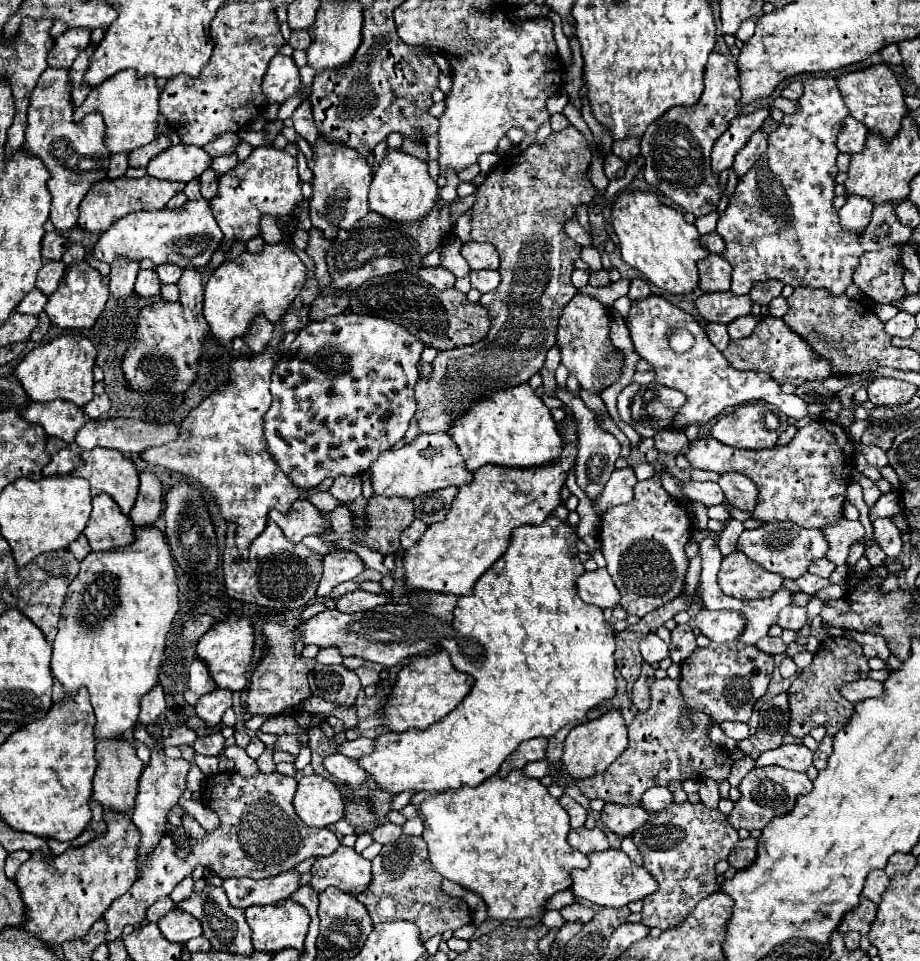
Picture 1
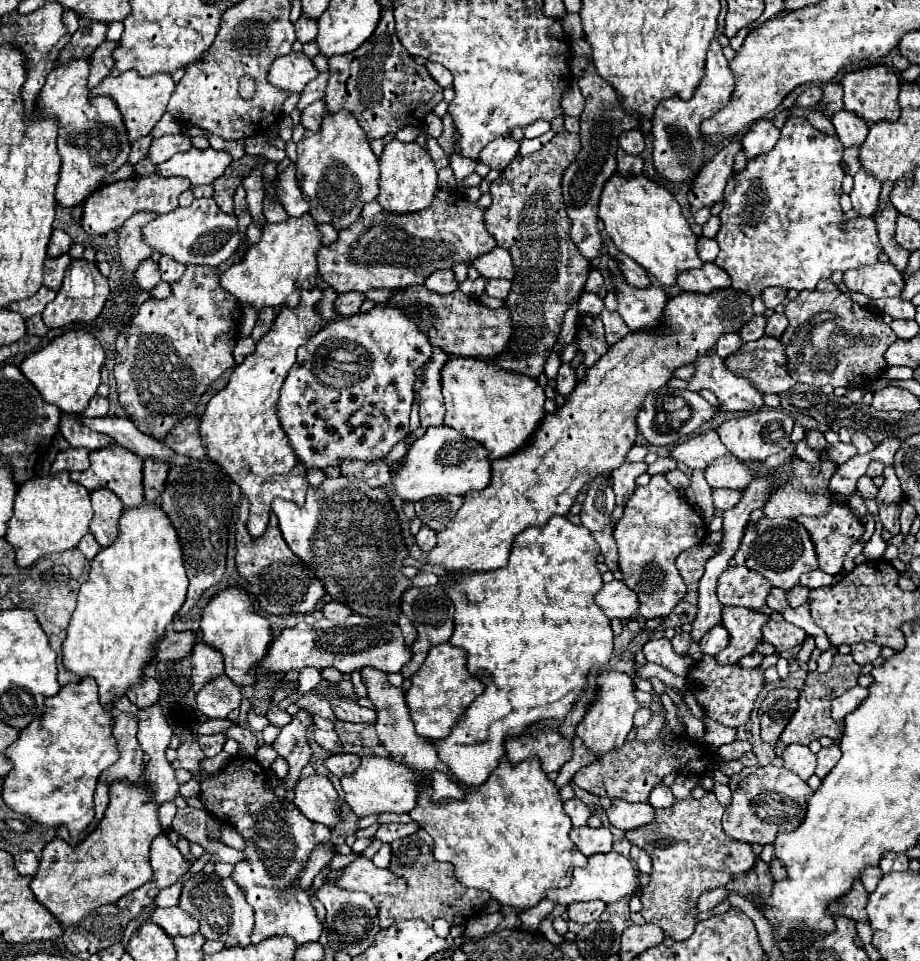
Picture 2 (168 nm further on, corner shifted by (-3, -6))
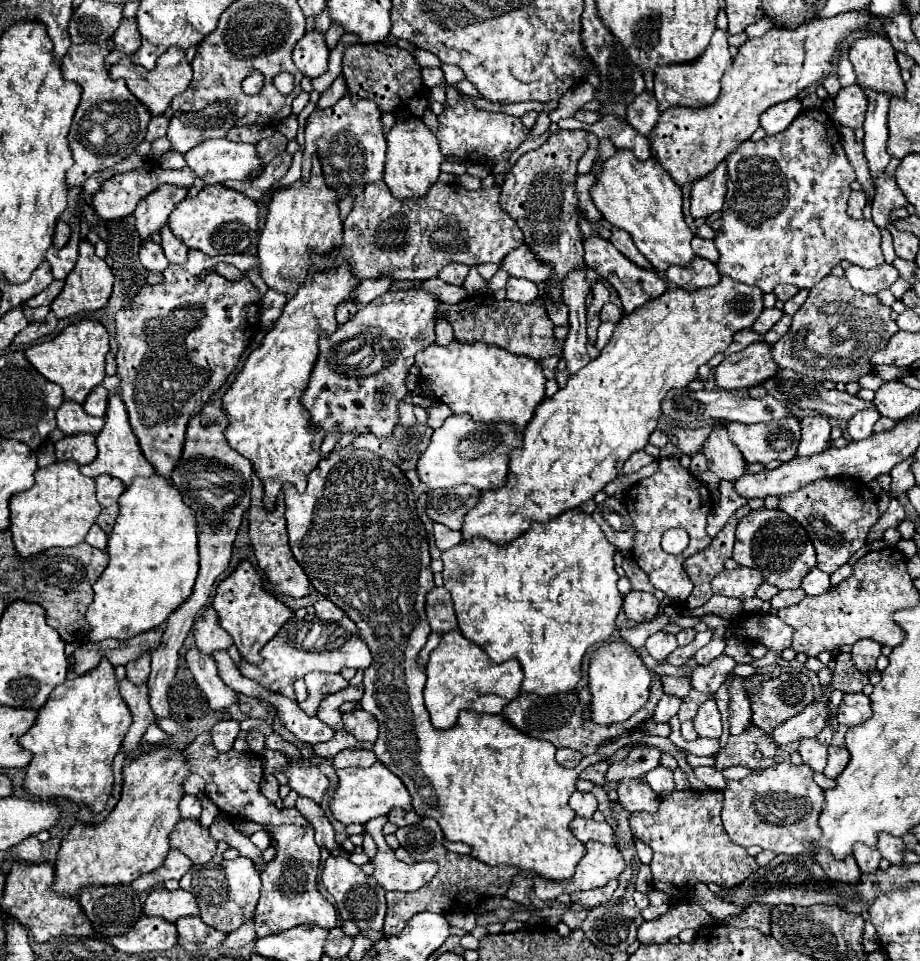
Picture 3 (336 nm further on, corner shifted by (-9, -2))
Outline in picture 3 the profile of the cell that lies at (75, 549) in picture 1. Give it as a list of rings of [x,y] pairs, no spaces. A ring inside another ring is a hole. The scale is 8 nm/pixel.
[[[94,524],[92,528],[90,528],[90,532],[86,534],[86,542],[90,544],[90,546],[94,546],[94,548],[100,548],[100,550],[106,550],[106,542],[108,542],[108,536],[100,530],[100,526],[98,524]]]

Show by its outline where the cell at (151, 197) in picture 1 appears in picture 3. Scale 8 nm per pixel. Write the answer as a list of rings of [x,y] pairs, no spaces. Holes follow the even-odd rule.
[[[148,160],[148,162],[142,164],[142,168],[136,168],[136,170],[126,172],[126,174],[116,174],[110,180],[106,180],[102,184],[102,188],[92,196],[92,206],[102,220],[120,220],[120,218],[130,216],[134,212],[138,200],[146,198],[158,186],[174,184],[174,186],[180,186],[180,188],[190,188],[194,184],[194,180],[196,180],[196,172],[192,172],[188,166],[182,168],[182,170],[166,170],[166,168],[160,168],[158,162]]]

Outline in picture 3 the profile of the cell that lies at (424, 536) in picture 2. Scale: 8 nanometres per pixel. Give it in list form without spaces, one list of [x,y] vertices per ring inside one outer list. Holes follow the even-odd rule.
[[[434,524],[434,540],[436,540],[436,546],[440,552],[456,546],[462,542],[462,534],[460,532],[454,532],[450,528],[444,528],[442,524]]]

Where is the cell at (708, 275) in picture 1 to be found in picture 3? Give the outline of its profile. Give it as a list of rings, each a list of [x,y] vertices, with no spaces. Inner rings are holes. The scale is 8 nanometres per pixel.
[[[694,258],[690,266],[672,266],[666,270],[668,280],[684,290],[698,290],[704,286],[714,286],[720,280],[720,272],[714,262],[704,258]]]

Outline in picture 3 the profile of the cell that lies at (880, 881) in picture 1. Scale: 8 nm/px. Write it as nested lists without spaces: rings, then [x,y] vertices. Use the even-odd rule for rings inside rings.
[[[856,844],[856,848],[854,848],[854,858],[856,858],[856,862],[858,862],[858,866],[860,866],[860,870],[862,870],[864,874],[876,872],[876,870],[878,870],[878,864],[880,864],[880,860],[882,860],[880,852],[878,852],[876,848],[868,848],[866,844]]]

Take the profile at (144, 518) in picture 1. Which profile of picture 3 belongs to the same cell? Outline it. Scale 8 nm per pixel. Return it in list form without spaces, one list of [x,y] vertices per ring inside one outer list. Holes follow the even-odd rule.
[[[190,250],[190,254],[188,254],[188,264],[180,264],[180,266],[174,266],[174,264],[170,264],[170,266],[168,266],[168,268],[166,268],[166,270],[164,270],[164,272],[162,272],[162,276],[164,276],[164,282],[162,282],[162,284],[156,284],[156,286],[148,286],[148,284],[146,284],[146,286],[144,286],[144,288],[142,288],[142,290],[140,290],[140,294],[138,294],[138,296],[136,296],[136,298],[134,298],[134,300],[132,300],[132,304],[130,304],[130,306],[128,306],[128,308],[124,308],[124,310],[120,310],[120,312],[118,312],[118,314],[116,314],[116,340],[118,340],[118,354],[116,354],[116,364],[118,364],[118,376],[120,376],[120,380],[122,380],[122,382],[120,382],[120,398],[122,398],[122,402],[124,402],[124,404],[126,404],[126,410],[128,410],[128,416],[130,416],[130,424],[132,424],[132,430],[134,430],[134,434],[136,434],[136,436],[138,436],[138,442],[140,442],[140,448],[142,448],[142,452],[144,452],[144,456],[146,456],[146,458],[148,458],[148,462],[150,462],[150,464],[152,464],[152,466],[154,466],[154,470],[156,470],[156,474],[158,474],[158,476],[162,476],[162,478],[166,478],[166,480],[168,480],[168,478],[170,478],[170,474],[172,474],[172,470],[174,470],[174,466],[176,466],[176,464],[178,464],[178,460],[180,460],[180,454],[182,454],[182,444],[184,444],[184,432],[186,432],[186,424],[188,424],[188,420],[190,420],[190,418],[192,418],[192,416],[194,416],[194,414],[196,414],[196,412],[198,412],[198,410],[200,410],[200,406],[202,406],[202,404],[206,404],[206,402],[208,402],[208,398],[210,398],[210,396],[212,396],[212,394],[214,394],[214,392],[216,392],[216,390],[218,390],[218,388],[220,388],[220,386],[222,386],[222,384],[224,384],[224,382],[226,382],[226,378],[228,378],[228,374],[230,374],[230,372],[232,372],[232,370],[234,370],[234,368],[236,368],[236,364],[238,364],[238,360],[240,360],[240,356],[242,356],[242,352],[244,352],[244,350],[246,350],[246,346],[248,346],[248,344],[250,344],[250,340],[252,340],[252,336],[256,336],[256,332],[258,332],[258,330],[260,330],[260,324],[258,324],[258,322],[260,322],[260,312],[258,312],[258,310],[260,310],[260,306],[258,306],[258,302],[260,302],[260,298],[258,298],[258,290],[256,290],[256,288],[254,288],[254,286],[252,286],[252,282],[250,282],[250,280],[248,280],[248,278],[246,278],[246,276],[242,276],[242,278],[240,278],[240,280],[226,280],[226,278],[224,278],[224,276],[220,276],[220,274],[216,274],[216,272],[214,272],[214,270],[212,270],[212,268],[214,268],[214,266],[216,266],[216,264],[218,264],[218,262],[226,262],[226,264],[232,264],[232,266],[236,266],[236,268],[238,268],[238,270],[240,270],[240,272],[246,272],[246,270],[248,270],[248,268],[256,268],[256,266],[258,266],[258,264],[256,264],[256,256],[246,256],[246,254],[226,254],[226,256],[216,256],[216,258],[210,258],[210,256],[204,256],[204,254],[202,254],[202,252],[200,252],[200,250]],[[204,270],[212,270],[212,272],[208,272],[208,274],[206,274],[206,278],[204,278],[204,280],[198,280],[198,276],[200,276],[200,274],[202,274],[202,272],[204,272]]]

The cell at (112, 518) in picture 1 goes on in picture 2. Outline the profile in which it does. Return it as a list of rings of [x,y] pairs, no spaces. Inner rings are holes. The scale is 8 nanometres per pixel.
[[[106,488],[92,492],[90,498],[92,498],[92,510],[94,510],[94,518],[90,522],[90,532],[94,534],[96,542],[102,548],[106,548],[118,536],[118,518],[122,514],[124,506],[118,500],[118,496],[114,496],[114,492],[110,492]]]

